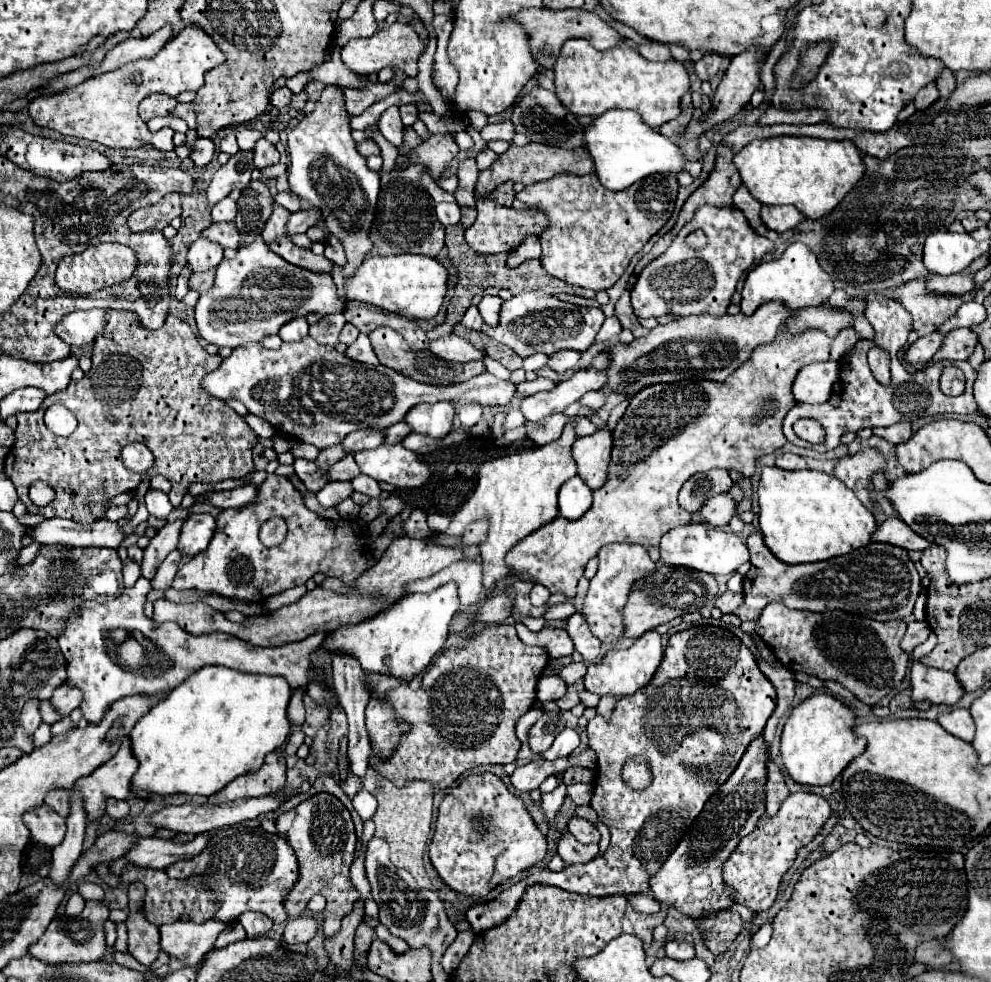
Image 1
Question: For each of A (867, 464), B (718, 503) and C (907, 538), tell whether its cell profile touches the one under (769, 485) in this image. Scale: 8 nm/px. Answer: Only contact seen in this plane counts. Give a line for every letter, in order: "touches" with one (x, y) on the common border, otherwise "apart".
A: touches (854, 493)
B: apart
C: touches (872, 532)

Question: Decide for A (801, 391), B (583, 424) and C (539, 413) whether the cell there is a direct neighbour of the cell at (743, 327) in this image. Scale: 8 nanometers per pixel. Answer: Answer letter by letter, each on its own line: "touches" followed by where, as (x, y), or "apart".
A: apart
B: apart
C: touches (605, 369)

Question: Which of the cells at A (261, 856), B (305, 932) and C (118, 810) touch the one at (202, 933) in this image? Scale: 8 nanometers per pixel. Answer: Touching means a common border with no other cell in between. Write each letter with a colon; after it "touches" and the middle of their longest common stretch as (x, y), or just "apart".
A: touches (218, 920)
B: apart
C: apart

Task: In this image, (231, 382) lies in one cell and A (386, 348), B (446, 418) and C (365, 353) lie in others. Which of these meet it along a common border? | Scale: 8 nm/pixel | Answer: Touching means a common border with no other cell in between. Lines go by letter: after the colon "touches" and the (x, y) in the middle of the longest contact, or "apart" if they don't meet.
A: touches (426, 382)
B: touches (429, 403)
C: touches (360, 361)

